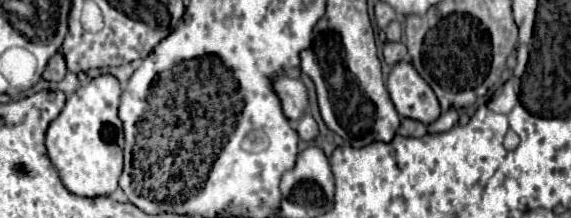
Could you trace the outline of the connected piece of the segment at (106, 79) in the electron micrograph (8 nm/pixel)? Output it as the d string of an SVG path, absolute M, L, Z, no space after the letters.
M104 74L90 84L78 88L68 100L60 116L48 126L46 150L58 170L64 186L78 196L108 196L118 188L124 162L124 128L118 118L122 86L116 76Z

